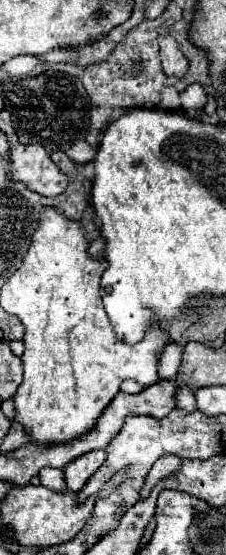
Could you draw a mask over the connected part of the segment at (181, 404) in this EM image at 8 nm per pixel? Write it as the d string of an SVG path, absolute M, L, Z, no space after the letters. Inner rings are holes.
M182 389L182 393L178 391L176 393L176 399L178 399L178 409L184 409L184 411L196 411L196 403L194 403L194 391L188 389Z

